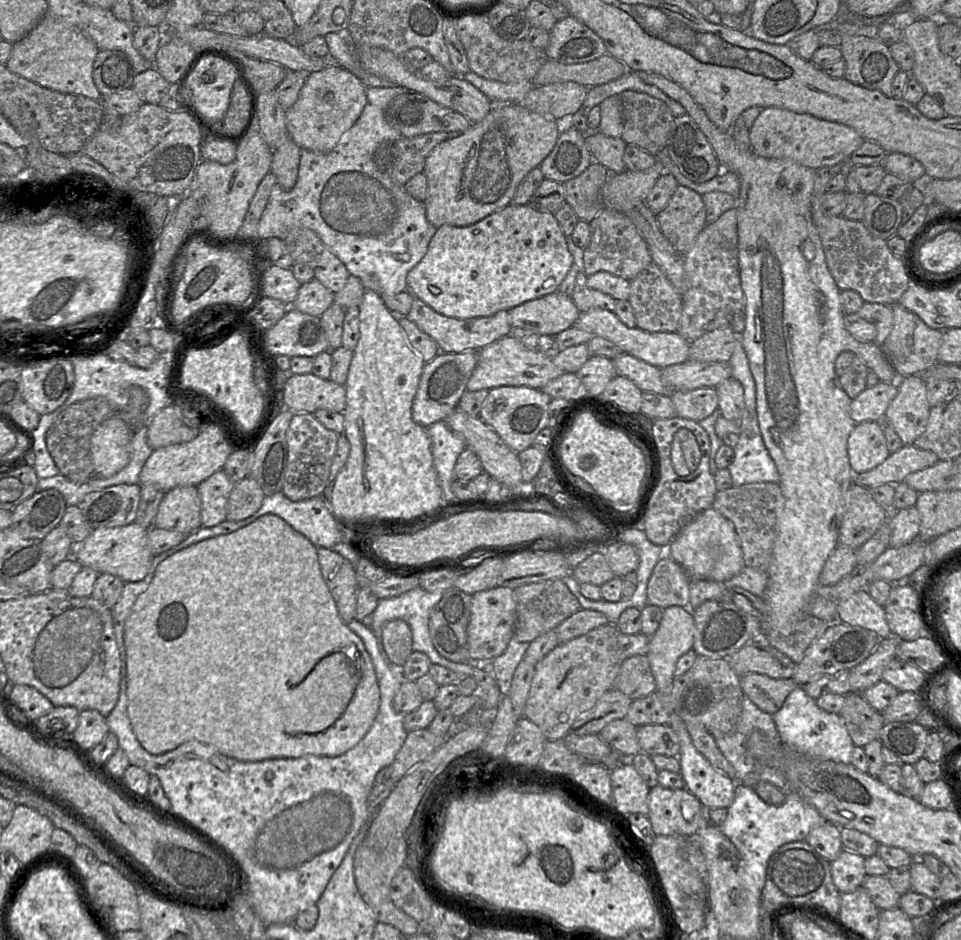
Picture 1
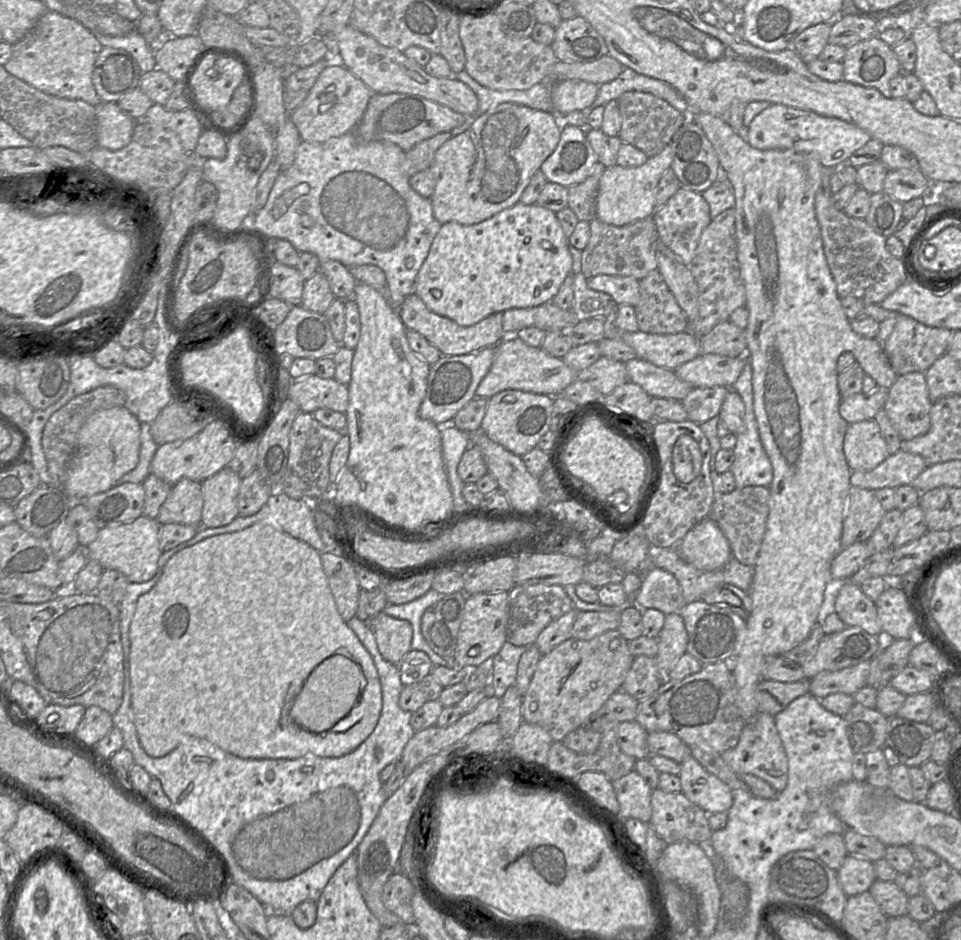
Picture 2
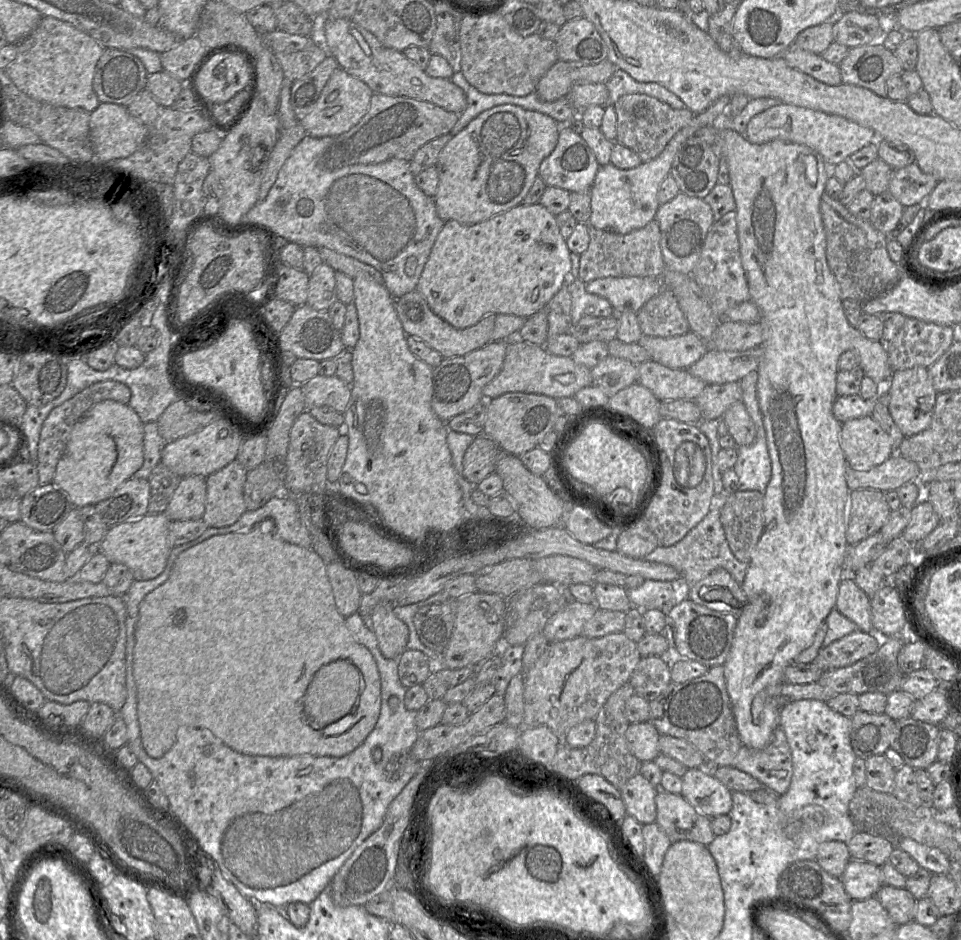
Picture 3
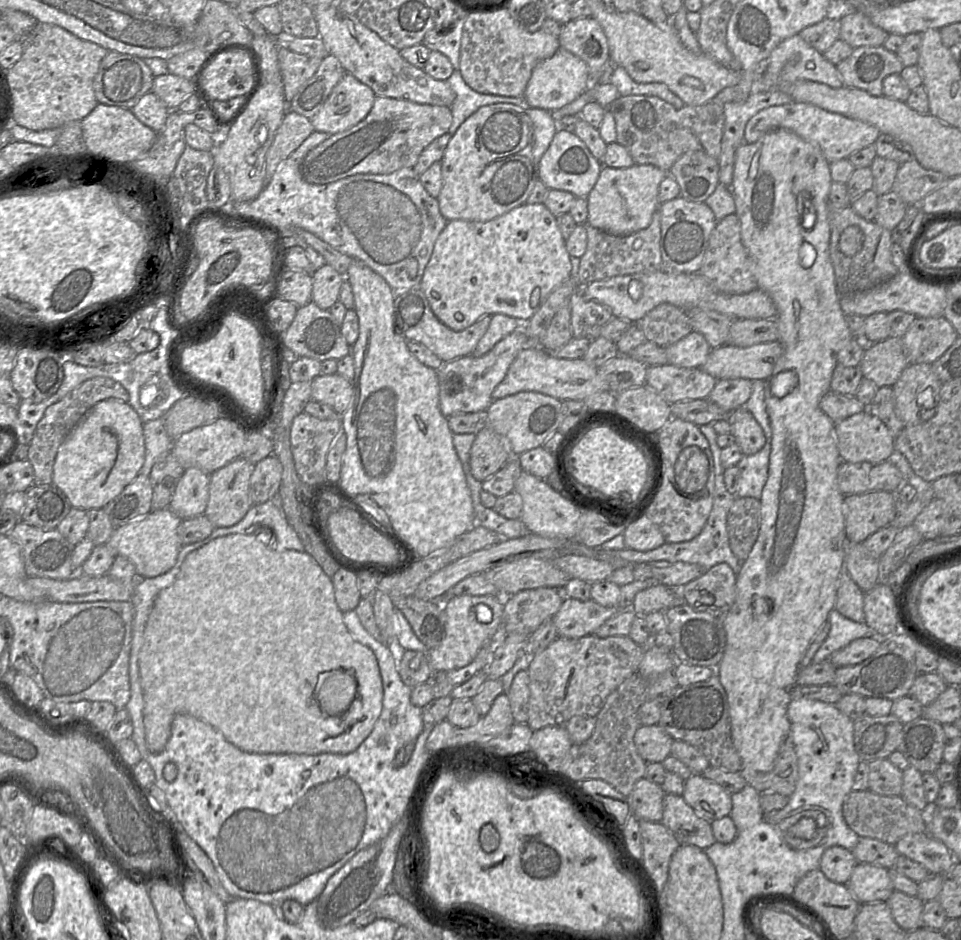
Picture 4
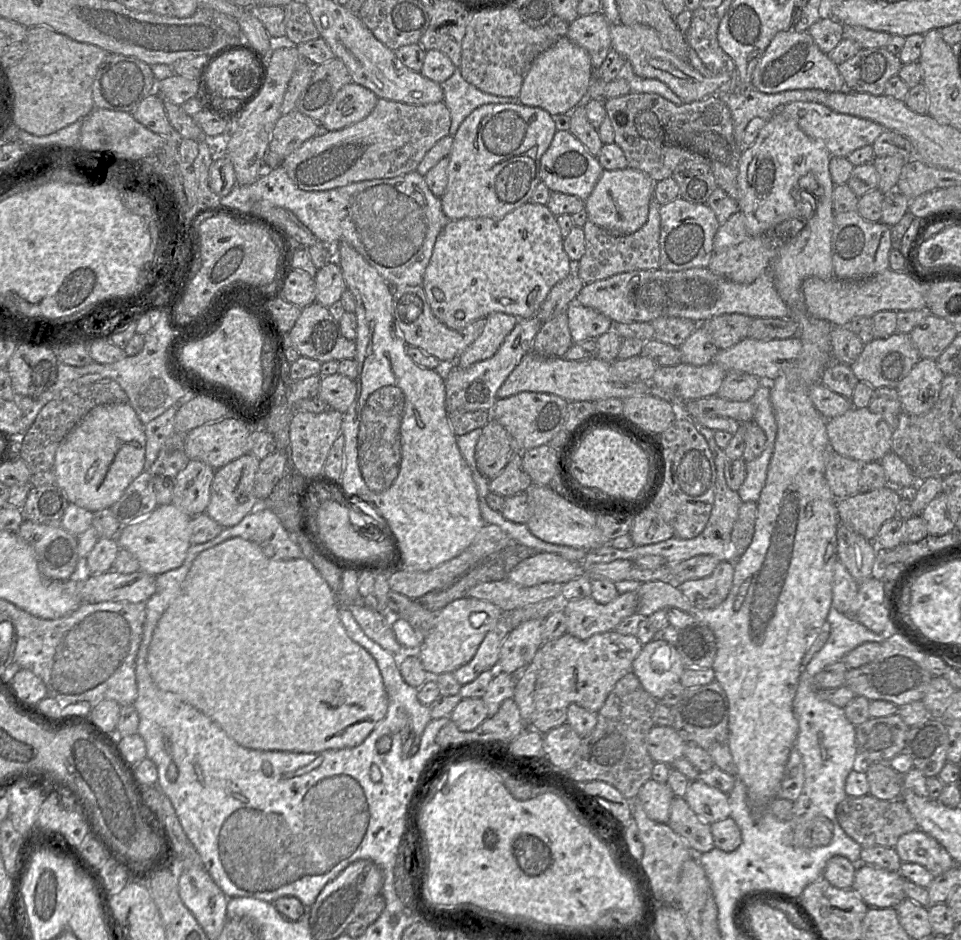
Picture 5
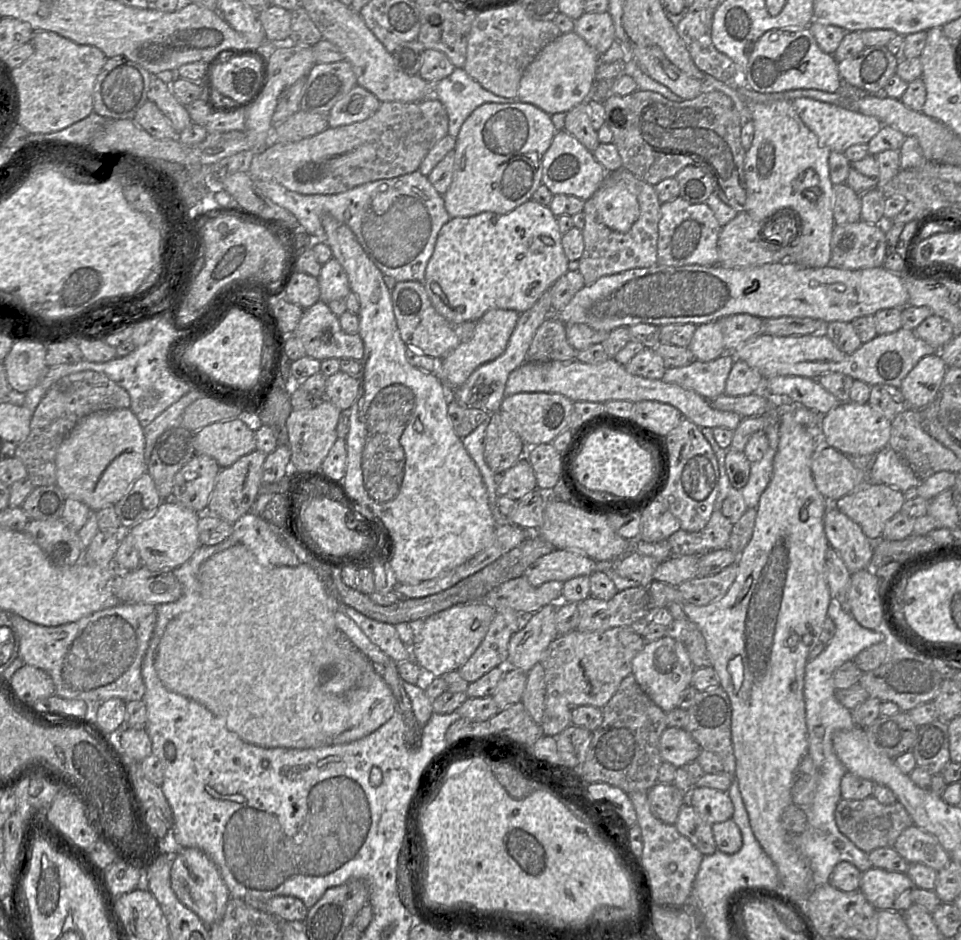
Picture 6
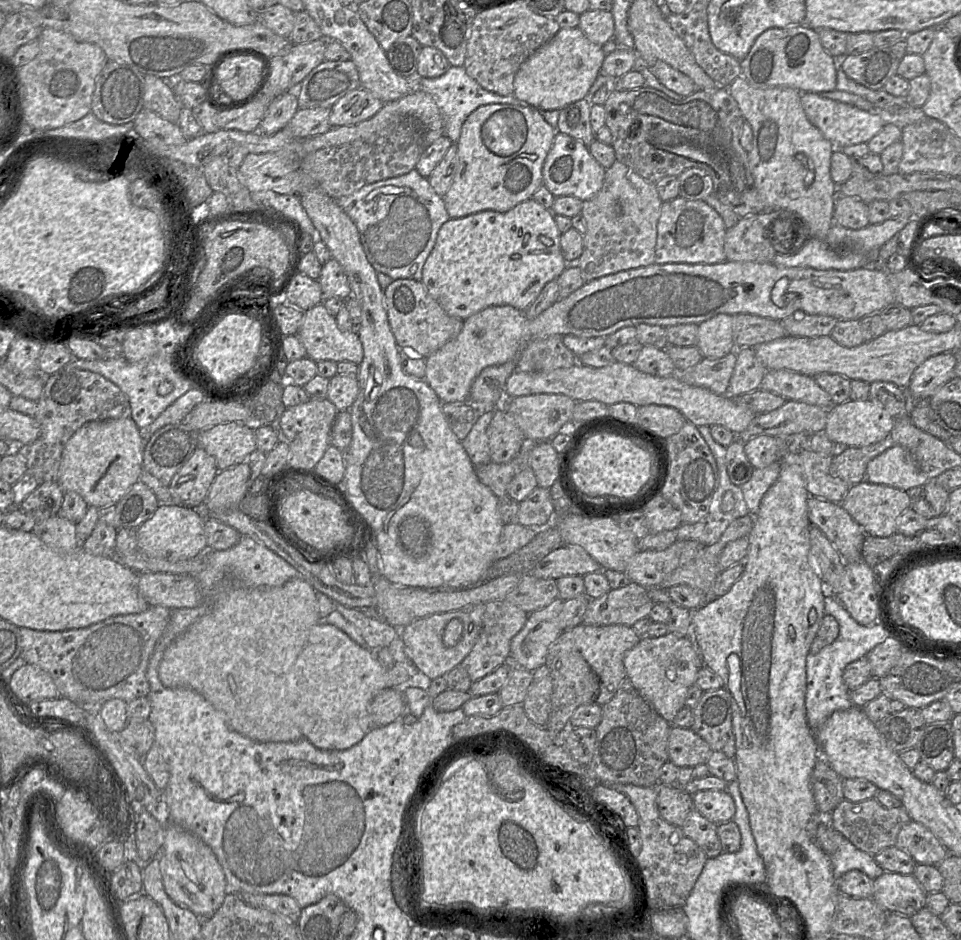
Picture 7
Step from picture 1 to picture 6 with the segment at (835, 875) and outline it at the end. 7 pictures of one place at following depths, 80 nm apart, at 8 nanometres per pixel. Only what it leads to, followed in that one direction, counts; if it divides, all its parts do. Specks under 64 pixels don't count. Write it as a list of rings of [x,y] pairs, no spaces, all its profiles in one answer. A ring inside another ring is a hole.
[[[871,867],[861,875],[859,891],[877,910],[903,912],[914,903],[914,888],[906,873]]]

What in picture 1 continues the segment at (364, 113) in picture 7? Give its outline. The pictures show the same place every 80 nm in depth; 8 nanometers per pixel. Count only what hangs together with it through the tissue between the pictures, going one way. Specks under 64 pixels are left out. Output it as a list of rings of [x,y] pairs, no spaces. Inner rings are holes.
[[[328,66],[307,77],[297,101],[286,110],[286,128],[300,149],[328,153],[361,115],[366,103],[367,87],[341,66]]]

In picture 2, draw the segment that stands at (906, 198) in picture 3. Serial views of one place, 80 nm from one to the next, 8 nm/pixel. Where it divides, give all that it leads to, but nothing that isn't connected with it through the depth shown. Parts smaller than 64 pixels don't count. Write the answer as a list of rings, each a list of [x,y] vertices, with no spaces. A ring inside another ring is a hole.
[[[920,169],[889,170],[883,192],[901,203],[933,194],[932,183]]]

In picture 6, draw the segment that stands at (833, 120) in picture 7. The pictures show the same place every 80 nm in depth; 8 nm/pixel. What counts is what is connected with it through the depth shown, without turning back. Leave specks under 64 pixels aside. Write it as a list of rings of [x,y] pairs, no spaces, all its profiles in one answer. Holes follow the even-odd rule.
[[[796,98],[792,101],[792,105],[802,122],[816,134],[820,143],[830,151],[843,153],[850,146],[868,144],[883,126],[882,122],[873,116],[812,98]]]

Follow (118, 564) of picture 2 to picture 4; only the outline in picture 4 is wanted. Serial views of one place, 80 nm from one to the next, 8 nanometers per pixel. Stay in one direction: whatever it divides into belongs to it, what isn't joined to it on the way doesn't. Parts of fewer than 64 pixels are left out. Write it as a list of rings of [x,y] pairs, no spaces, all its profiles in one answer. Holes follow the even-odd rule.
[[[170,508],[152,510],[147,515],[115,528],[105,543],[117,556],[125,556],[134,565],[139,578],[151,578],[168,572],[177,561],[182,542],[178,527],[182,519]]]

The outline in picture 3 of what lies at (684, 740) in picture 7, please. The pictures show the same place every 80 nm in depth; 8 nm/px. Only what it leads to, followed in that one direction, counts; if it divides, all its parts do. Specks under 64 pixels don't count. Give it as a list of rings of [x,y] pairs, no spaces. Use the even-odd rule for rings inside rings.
[[[649,721],[629,724],[625,736],[630,752],[641,762],[653,761],[660,755],[660,733]]]

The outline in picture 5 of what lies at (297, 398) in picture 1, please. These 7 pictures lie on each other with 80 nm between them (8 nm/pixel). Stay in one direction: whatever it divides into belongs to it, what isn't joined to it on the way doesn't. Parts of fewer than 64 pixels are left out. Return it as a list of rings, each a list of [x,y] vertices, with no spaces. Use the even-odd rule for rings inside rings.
[[[340,373],[322,377],[318,397],[325,401],[330,409],[344,414],[353,403],[355,396],[355,379]]]

